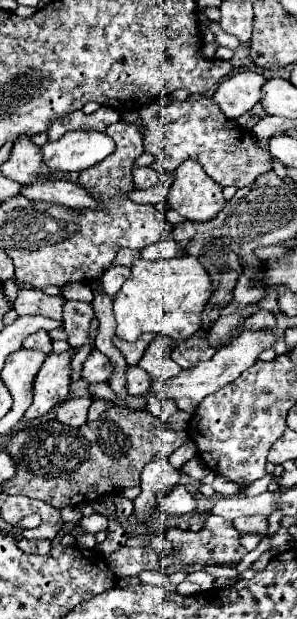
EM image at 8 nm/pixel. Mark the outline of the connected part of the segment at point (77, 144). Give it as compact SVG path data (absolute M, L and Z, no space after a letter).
M73 130L43 148L43 160L51 170L81 172L115 152L115 142L99 130Z

